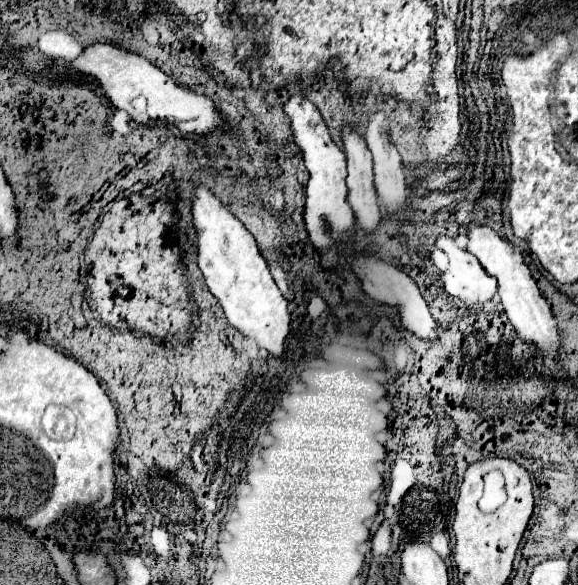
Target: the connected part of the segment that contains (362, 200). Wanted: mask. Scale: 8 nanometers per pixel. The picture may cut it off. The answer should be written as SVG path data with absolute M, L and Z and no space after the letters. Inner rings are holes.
M345 123L341 127L341 141L343 141L343 153L347 157L349 205L355 213L359 225L369 233L381 221L377 193L375 193L375 185L373 185L371 151L367 149L363 135L359 135L353 129L353 125L349 125L349 123Z

